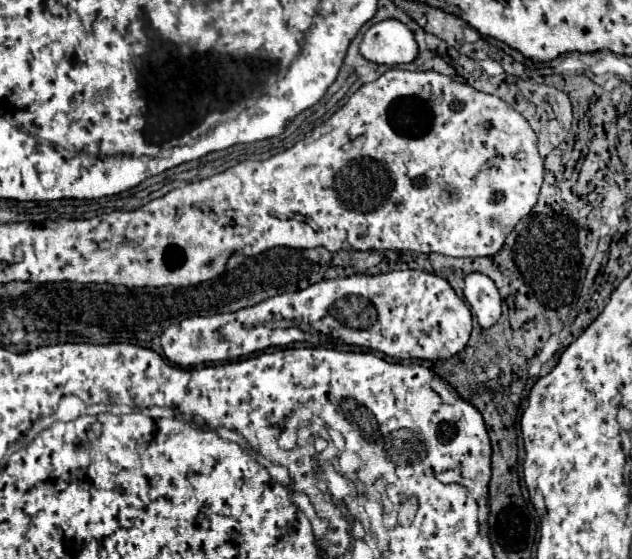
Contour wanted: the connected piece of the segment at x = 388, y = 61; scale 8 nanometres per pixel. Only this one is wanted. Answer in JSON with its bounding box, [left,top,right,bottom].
[360,20,418,66]

